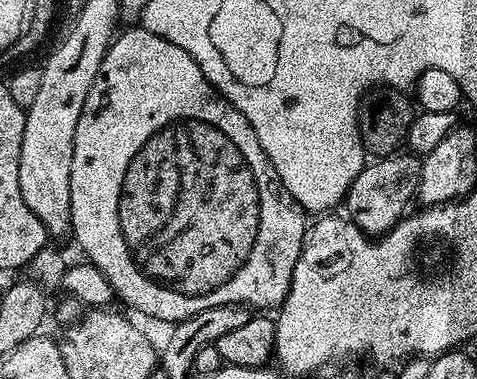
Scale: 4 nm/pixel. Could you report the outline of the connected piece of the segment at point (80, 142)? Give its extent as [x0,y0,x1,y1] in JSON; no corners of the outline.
[70,28,308,324]

